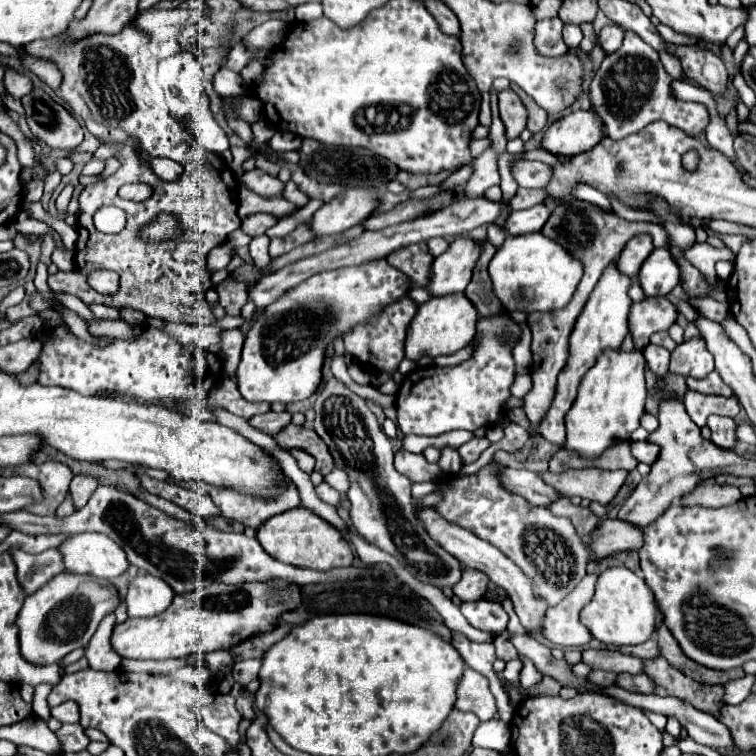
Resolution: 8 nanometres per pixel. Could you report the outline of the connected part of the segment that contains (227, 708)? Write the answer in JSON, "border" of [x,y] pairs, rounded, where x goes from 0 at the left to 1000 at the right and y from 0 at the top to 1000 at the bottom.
{"border":[[[288,918],[280,931],[265,937],[265,947],[267,947],[267,955],[275,966],[299,976],[312,989],[315,976],[317,976],[315,958],[320,950],[312,939],[312,926],[307,921]]]}

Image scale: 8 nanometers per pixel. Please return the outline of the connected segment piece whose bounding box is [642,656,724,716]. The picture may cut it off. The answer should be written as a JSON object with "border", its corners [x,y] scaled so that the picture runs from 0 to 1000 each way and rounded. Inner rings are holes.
{"border":[[[870,868],[870,870],[860,870],[852,873],[852,892],[862,897],[865,902],[865,918],[870,921],[897,921],[902,926],[907,926],[910,931],[915,931],[923,939],[931,939],[942,947],[947,947],[952,942],[952,923],[958,910],[952,905],[926,905],[918,902],[915,897],[907,897],[907,892],[892,886],[892,881],[886,881],[881,876],[881,870]]]}

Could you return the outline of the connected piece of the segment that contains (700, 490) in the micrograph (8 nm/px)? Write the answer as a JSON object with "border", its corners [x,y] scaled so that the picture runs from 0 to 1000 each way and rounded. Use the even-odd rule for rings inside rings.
{"border":[[[929,638],[921,643],[918,651],[899,661],[902,669],[934,669],[934,672],[955,672],[979,661],[981,653],[974,643],[966,640],[947,640],[947,638]]]}

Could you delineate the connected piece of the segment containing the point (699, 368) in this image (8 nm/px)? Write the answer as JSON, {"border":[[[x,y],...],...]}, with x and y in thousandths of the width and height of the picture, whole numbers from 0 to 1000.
{"border":[[[915,447],[905,455],[894,458],[886,476],[886,492],[915,497],[915,500],[934,500],[944,489],[944,474],[934,463],[931,447]]]}

